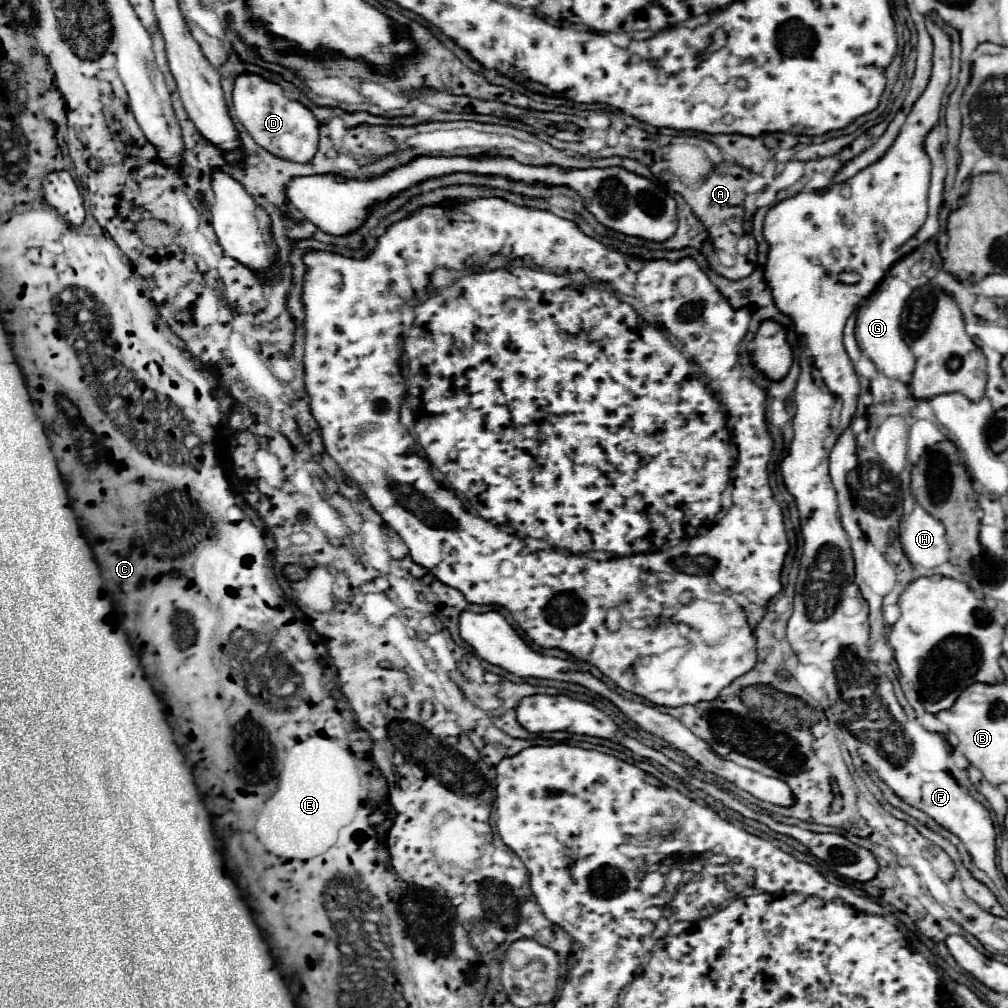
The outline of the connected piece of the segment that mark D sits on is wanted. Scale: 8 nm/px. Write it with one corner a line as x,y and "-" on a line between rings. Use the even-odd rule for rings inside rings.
239,74
233,84
233,108
251,138
267,152
299,164
305,164
315,156
319,142
317,118
307,106
287,98
279,84
269,82
259,74

